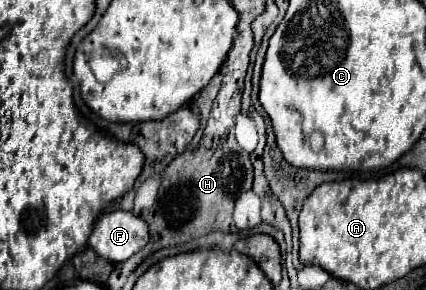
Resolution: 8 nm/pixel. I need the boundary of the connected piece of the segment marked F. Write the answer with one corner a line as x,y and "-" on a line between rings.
126,210
106,212
94,224
90,234
90,246
100,258
110,262
124,262
140,252
150,240
146,222

